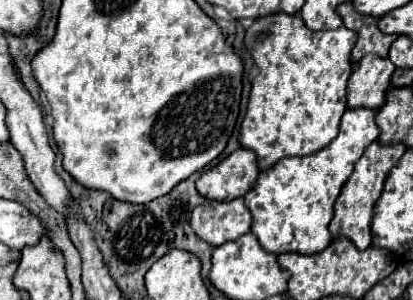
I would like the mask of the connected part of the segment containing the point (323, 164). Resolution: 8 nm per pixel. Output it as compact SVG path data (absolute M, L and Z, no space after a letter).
M348 108L332 144L306 158L282 158L270 170L260 172L256 188L244 196L244 204L252 212L252 232L264 250L274 254L316 254L332 242L328 224L334 216L334 202L358 158L380 134L374 116L376 112L370 108Z

